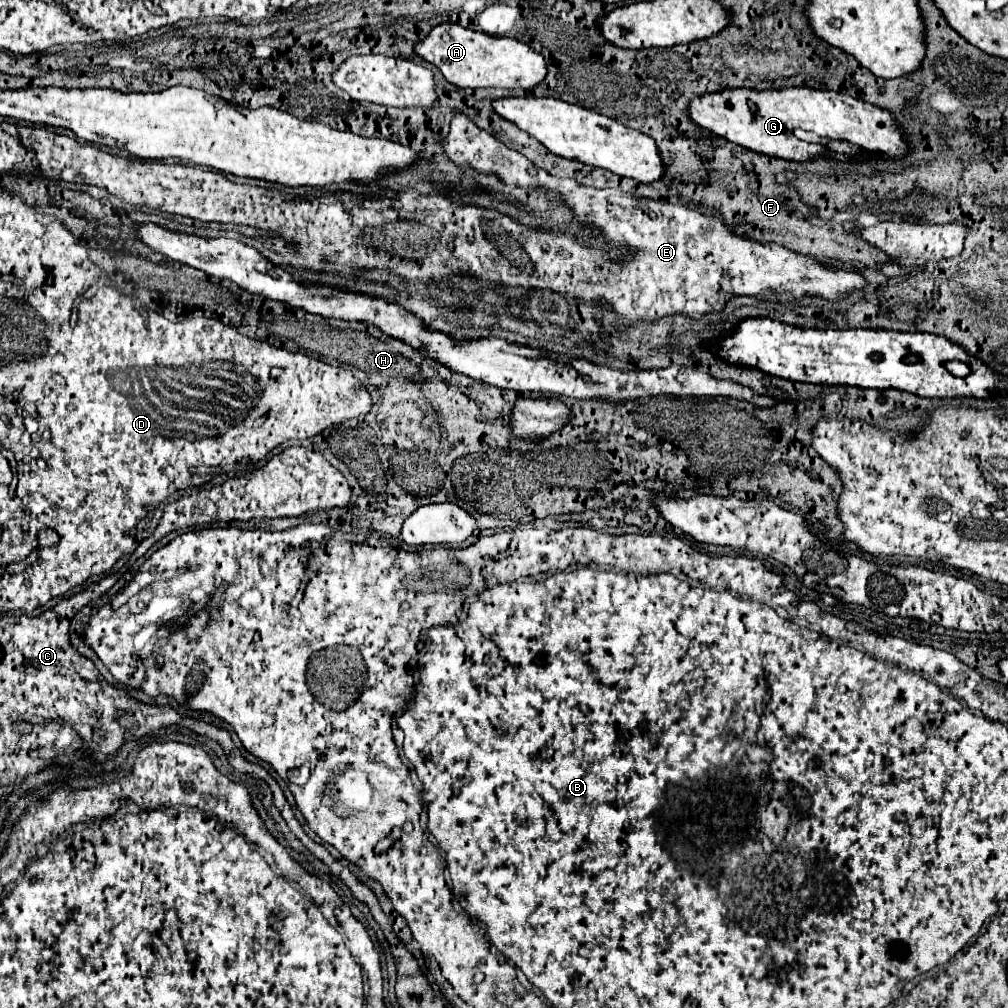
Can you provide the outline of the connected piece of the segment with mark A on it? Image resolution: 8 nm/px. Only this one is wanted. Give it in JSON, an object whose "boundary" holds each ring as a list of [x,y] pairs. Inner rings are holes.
{"boundary":[[[454,23],[436,25],[430,35],[416,45],[416,55],[436,65],[448,83],[464,89],[500,87],[530,91],[548,75],[548,65],[542,53],[512,37],[492,37],[482,31],[464,29]]]}

